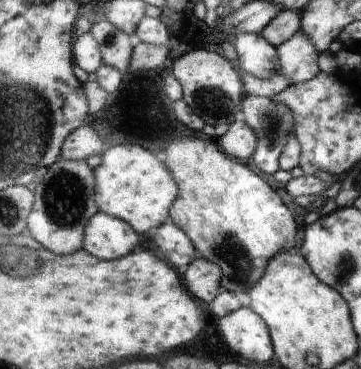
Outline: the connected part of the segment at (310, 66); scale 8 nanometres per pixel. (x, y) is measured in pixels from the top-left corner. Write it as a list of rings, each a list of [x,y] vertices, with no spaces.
[[[297,31],[276,49],[280,56],[280,73],[287,77],[292,85],[310,80],[320,72],[317,63],[320,52],[303,31]]]

